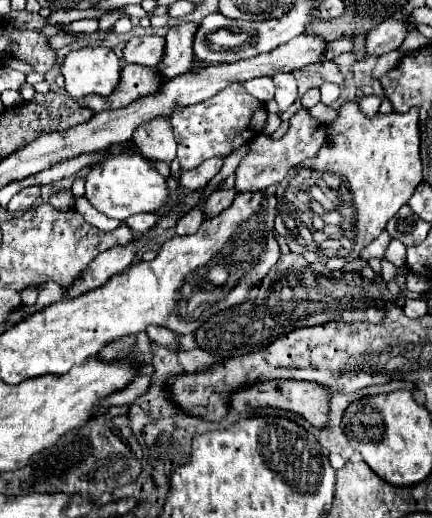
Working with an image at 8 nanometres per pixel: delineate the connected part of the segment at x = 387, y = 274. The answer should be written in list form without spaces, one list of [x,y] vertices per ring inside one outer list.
[[[387,260],[381,261],[380,264],[382,271],[381,277],[386,282],[393,281],[396,274],[408,271],[407,265],[403,265],[403,267],[398,268]]]

